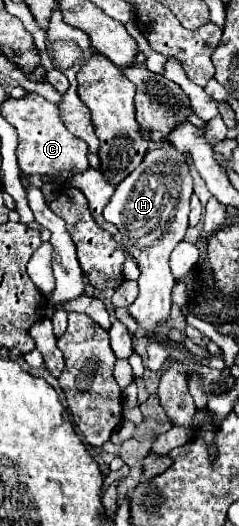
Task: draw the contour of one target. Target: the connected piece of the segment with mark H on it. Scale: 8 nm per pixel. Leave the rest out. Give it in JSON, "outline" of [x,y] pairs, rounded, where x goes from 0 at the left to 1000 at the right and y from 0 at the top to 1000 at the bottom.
{"outline":[[[649,281],[623,285],[598,300],[598,308],[582,312],[582,319],[565,319],[481,361],[481,369],[464,373],[456,388],[431,399],[431,411],[448,422],[473,422],[498,441],[506,441],[506,468],[565,490],[590,525],[582,525],[582,563],[573,570],[540,582],[548,601],[573,608],[573,616],[615,627],[623,643],[640,646],[615,662],[615,696],[632,703],[682,703],[699,684],[707,684],[707,669],[699,658],[682,650],[657,646],[657,639],[682,631],[682,616],[707,601],[715,589],[715,551],[732,544],[732,525],[715,517],[707,506],[707,490],[715,479],[732,475],[732,468],[766,456],[774,437],[782,437],[782,411],[791,411],[791,376],[808,369],[808,338],[791,331],[791,308],[782,300],[741,289],[732,281]]]}

